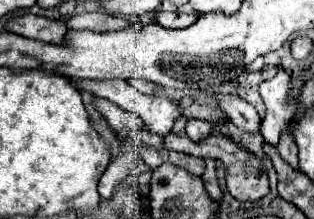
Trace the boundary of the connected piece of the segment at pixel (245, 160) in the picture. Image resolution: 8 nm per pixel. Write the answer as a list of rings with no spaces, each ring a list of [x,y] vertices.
[[[168,132],[164,136],[164,144],[168,150],[176,150],[176,152],[182,152],[182,154],[190,154],[190,156],[198,156],[198,158],[214,158],[214,160],[222,160],[224,166],[226,166],[226,184],[228,184],[228,190],[230,194],[236,198],[236,200],[260,200],[268,194],[268,178],[264,174],[264,168],[262,168],[262,162],[258,156],[254,154],[248,154],[248,152],[242,152],[238,146],[234,146],[228,138],[222,138],[222,136],[210,136],[206,138],[204,142],[192,142],[184,132],[180,134],[174,134],[174,132]]]

